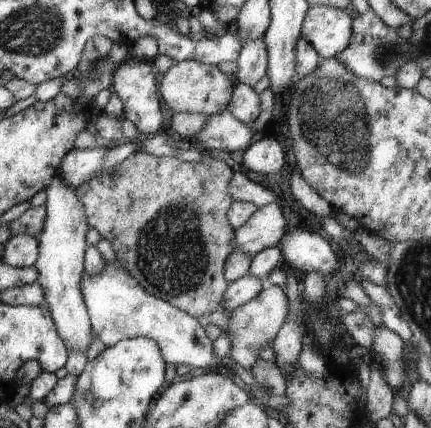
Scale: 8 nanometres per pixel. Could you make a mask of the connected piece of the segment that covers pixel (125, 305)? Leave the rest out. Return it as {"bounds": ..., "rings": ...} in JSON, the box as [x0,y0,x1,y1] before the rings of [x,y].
{"bounds":[81,261,221,368],"rings":[[[107,261],[101,272],[85,273],[81,282],[84,302],[88,307],[93,332],[106,347],[125,339],[145,337],[157,342],[170,365],[177,367],[185,364],[191,368],[217,366],[221,359],[217,358],[214,342],[207,338],[197,318],[149,293],[131,273],[114,263]]]}

